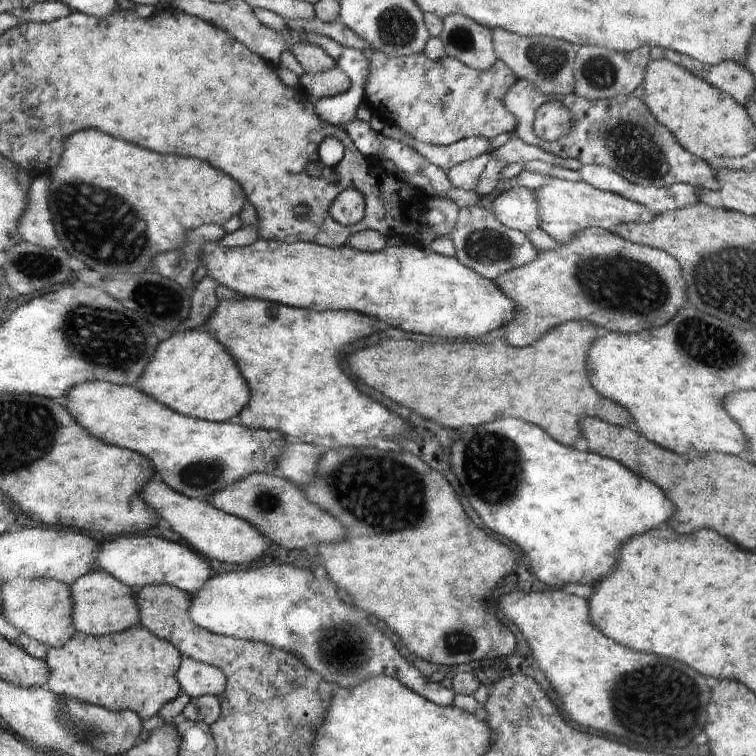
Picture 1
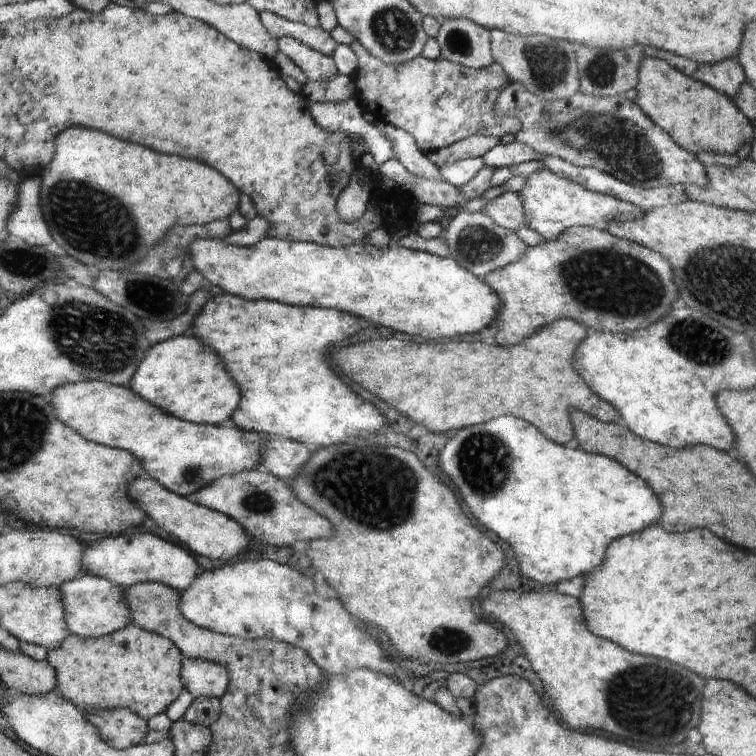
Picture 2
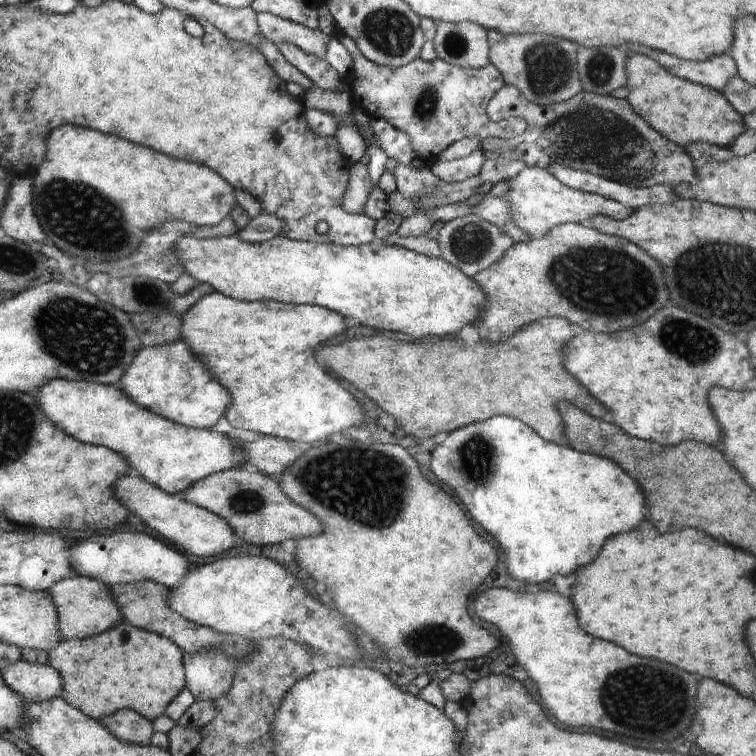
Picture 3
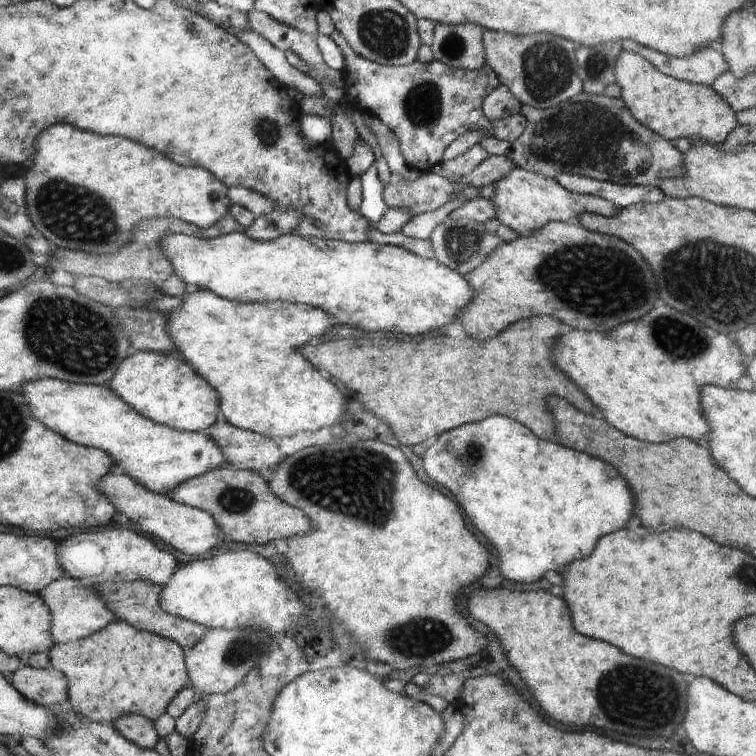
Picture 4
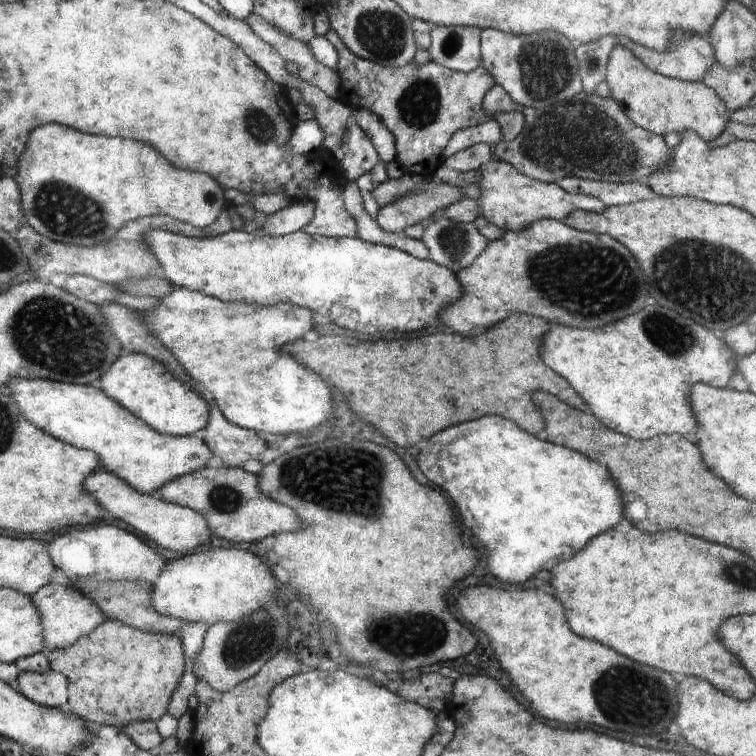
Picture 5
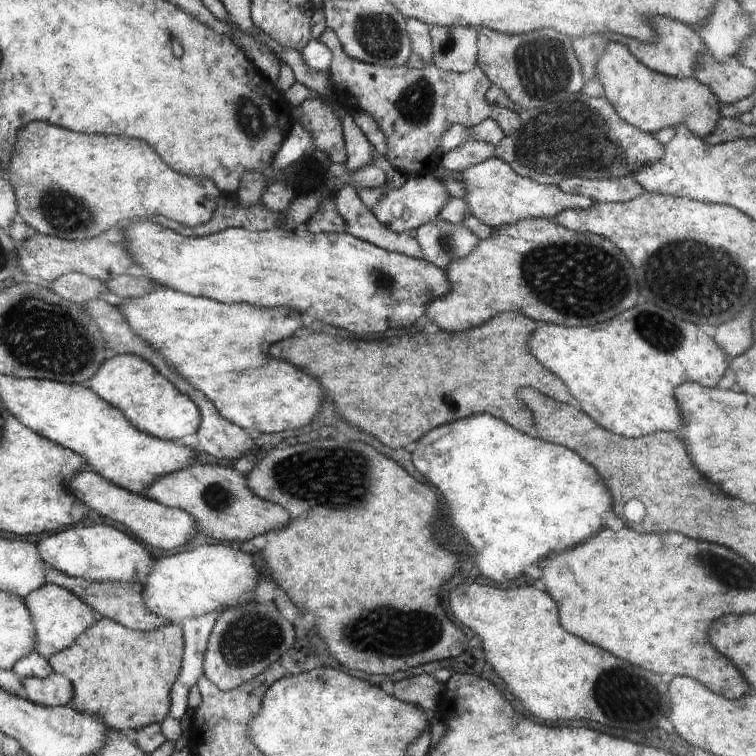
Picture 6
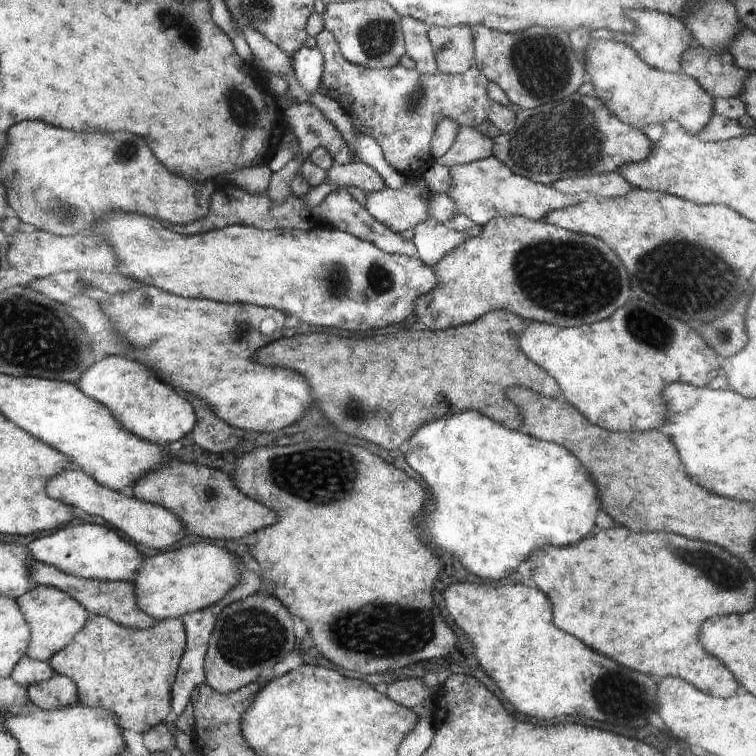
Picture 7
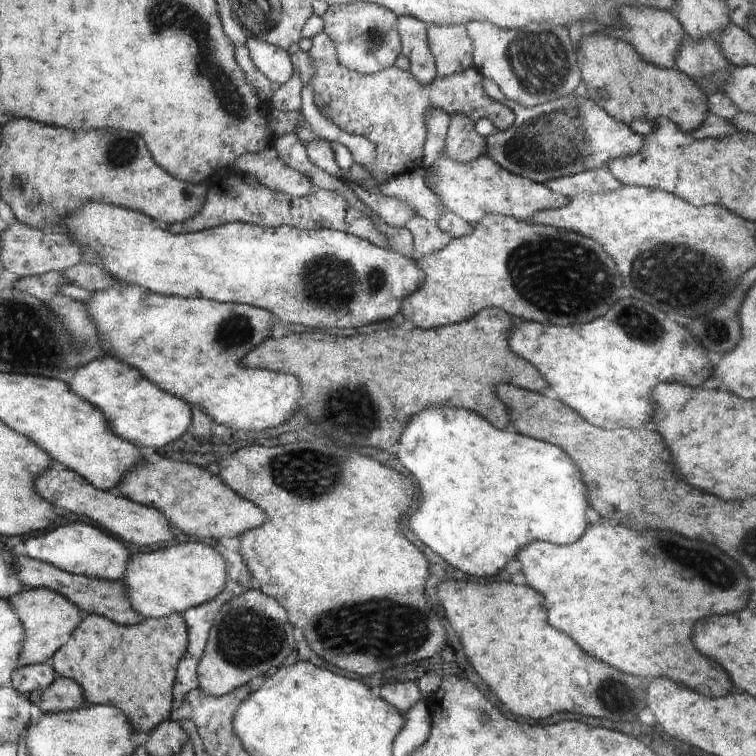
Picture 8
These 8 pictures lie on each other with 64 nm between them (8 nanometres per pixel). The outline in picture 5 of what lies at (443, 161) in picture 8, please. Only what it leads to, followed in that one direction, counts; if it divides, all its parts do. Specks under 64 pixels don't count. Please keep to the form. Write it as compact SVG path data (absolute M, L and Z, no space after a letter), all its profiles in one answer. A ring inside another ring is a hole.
M494 158L480 167L480 182L477 185L480 186L480 192L482 192L480 198L477 199L482 217L496 224L498 228L510 230L510 232L522 232L524 228L540 220L552 219L566 223L568 216L574 210L600 214L606 208L606 204L594 196L570 193L560 188L557 183L540 182L530 176L520 174L511 164Z

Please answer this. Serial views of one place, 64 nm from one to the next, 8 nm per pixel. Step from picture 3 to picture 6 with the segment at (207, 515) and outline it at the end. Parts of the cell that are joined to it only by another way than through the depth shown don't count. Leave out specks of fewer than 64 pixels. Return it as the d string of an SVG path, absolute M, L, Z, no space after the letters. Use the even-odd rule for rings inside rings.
M86 468L80 474L76 474L76 478L72 478L70 492L84 506L88 506L91 512L122 524L126 528L126 532L152 548L160 548L160 550L168 552L168 550L174 550L174 548L194 540L200 533L200 530L196 528L196 518L192 514L188 514L188 511L164 506L141 494L132 494L130 490L124 490L124 488L116 486L114 482L108 482L92 468Z

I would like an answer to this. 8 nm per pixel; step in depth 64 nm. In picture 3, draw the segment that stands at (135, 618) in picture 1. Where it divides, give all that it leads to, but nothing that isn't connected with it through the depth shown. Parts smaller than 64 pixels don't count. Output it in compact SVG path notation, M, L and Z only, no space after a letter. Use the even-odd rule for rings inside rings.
M72 574L70 578L56 582L47 592L59 611L62 639L95 637L105 630L110 630L112 626L118 626L124 620L116 604L116 598L112 598L112 590L97 579Z

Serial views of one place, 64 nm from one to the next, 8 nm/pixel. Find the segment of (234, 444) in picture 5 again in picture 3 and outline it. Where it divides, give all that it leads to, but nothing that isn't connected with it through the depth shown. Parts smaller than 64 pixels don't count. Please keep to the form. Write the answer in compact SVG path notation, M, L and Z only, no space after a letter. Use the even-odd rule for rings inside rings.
M220 416L217 426L209 429L238 440L242 450L246 450L245 466L252 465L273 478L281 477L284 470L288 470L288 466L294 464L305 451L300 446L294 448L285 439L234 428L225 416Z

